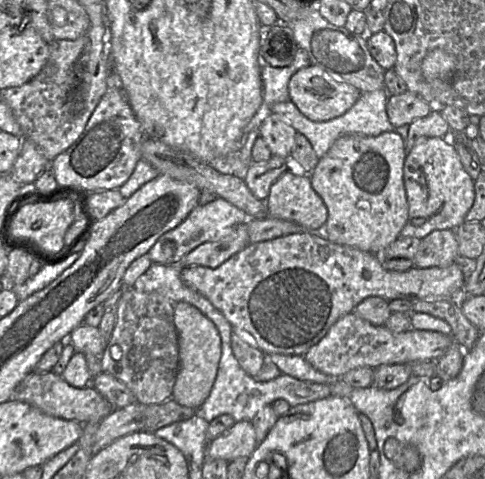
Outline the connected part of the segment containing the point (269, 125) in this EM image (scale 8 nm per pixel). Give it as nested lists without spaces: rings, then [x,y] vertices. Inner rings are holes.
[[[269,113],[260,125],[259,133],[273,156],[288,158],[298,132],[277,114]]]

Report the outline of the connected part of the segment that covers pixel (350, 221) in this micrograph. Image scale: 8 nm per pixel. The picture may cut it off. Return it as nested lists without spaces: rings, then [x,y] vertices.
[[[384,132],[378,136],[342,136],[319,158],[315,169],[310,173],[314,191],[323,200],[328,217],[322,230],[331,242],[356,248],[361,251],[377,253],[387,248],[389,239],[396,239],[407,222],[403,191],[403,160],[395,160],[395,139],[402,137],[395,132]]]

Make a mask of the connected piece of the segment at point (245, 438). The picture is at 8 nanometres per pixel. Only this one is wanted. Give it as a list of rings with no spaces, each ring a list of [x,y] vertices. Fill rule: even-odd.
[[[240,421],[209,442],[207,459],[222,459],[230,463],[234,459],[249,458],[258,445],[251,421]]]

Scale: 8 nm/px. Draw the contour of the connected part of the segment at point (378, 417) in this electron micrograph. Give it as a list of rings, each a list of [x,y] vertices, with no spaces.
[[[411,375],[405,383],[392,390],[383,390],[373,386],[353,389],[348,398],[353,406],[356,408],[358,413],[366,415],[371,421],[375,433],[380,461],[381,455],[384,455],[383,449],[387,439],[390,437],[396,438],[395,428],[397,424],[394,421],[396,402],[405,391],[407,391],[412,385],[419,382],[421,378],[422,377]]]

